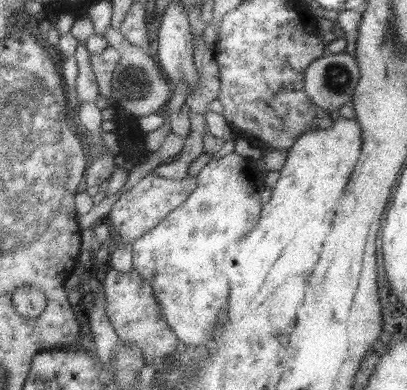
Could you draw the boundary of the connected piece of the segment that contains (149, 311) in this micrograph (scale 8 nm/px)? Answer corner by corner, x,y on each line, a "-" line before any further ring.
110,265
102,286
105,288
107,315
117,336
126,345
138,345
144,353
146,365
154,363
157,366
162,364
166,357
174,356
178,338
163,318
161,306
149,280
136,272
118,272

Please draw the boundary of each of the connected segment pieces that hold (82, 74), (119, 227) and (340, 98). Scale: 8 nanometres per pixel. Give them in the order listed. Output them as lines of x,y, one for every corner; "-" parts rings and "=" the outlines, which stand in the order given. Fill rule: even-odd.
80,42
74,55
78,65
78,79
76,80
78,101
80,101
80,104
96,103
98,95
101,93
99,92
99,85
92,68
92,62
90,62
90,52
86,48
86,43
=
156,173
147,174
130,190
120,195
114,203
109,212
112,224
114,224
114,231
118,233
122,241
133,243
155,228
175,208
178,208
190,196
196,185
197,177
194,176
172,180
164,179
=
331,53
330,56
322,55
316,61
310,63
306,69
304,80
304,91
308,99
312,100
312,104
318,108
324,108
326,112
336,115
339,108
344,106
348,101
352,100
353,92
361,80
359,66
356,57
350,54

